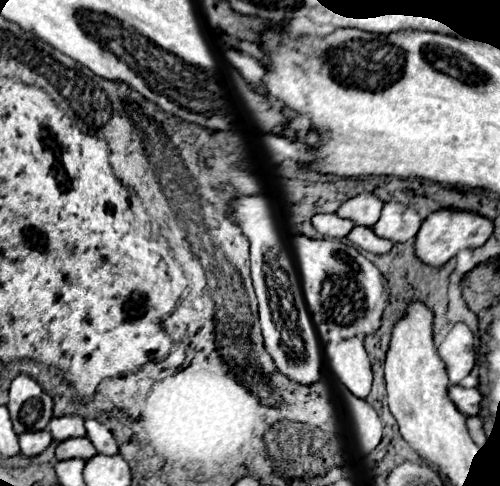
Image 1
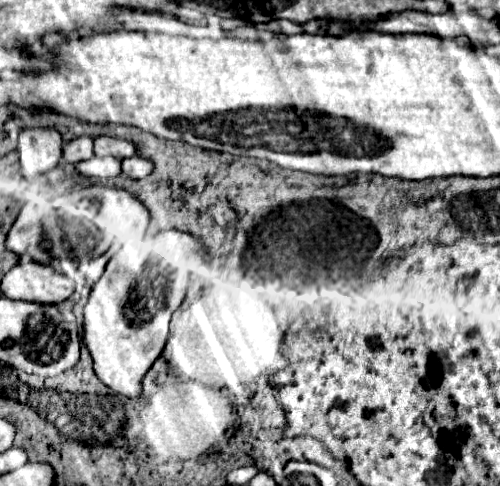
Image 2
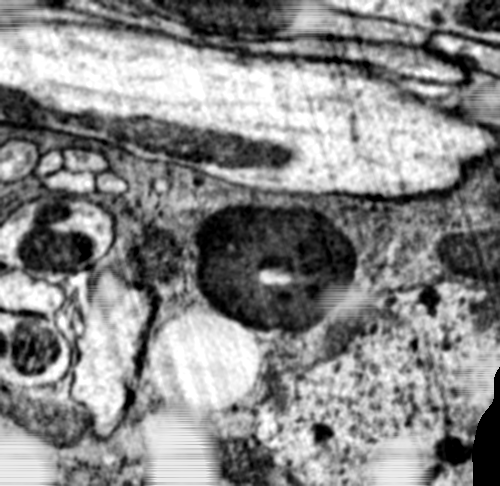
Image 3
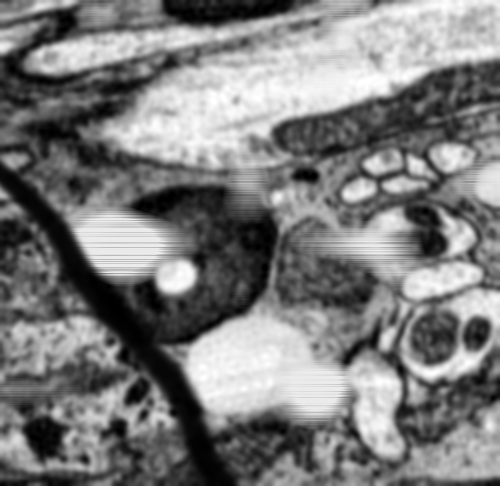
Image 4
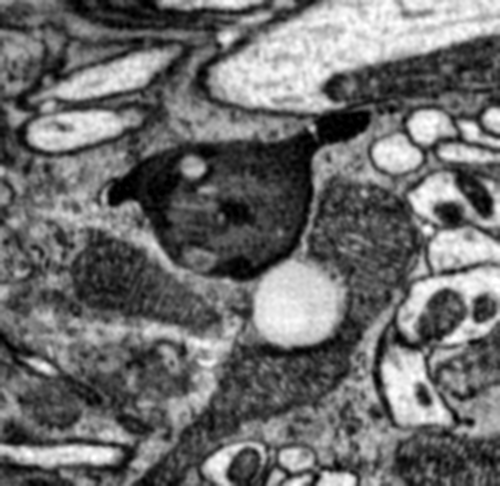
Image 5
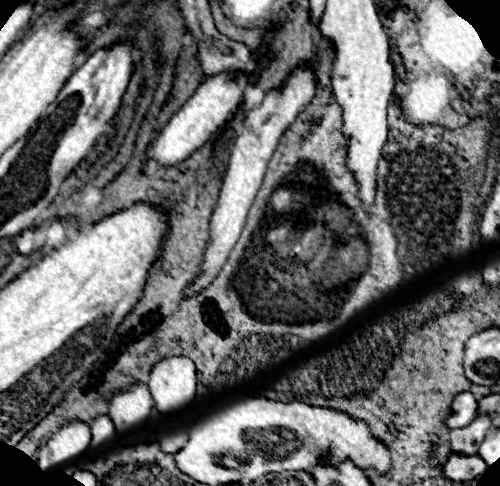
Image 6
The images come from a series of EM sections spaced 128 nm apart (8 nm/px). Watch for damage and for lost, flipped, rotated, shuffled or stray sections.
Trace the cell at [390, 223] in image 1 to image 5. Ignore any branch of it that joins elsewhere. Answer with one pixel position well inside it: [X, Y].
[471, 130]

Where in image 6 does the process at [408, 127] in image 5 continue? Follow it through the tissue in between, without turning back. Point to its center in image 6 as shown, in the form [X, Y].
[128, 409]

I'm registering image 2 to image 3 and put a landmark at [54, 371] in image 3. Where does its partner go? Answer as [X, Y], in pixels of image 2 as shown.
[75, 364]

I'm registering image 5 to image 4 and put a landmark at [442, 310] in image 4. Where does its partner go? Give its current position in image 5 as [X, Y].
[460, 278]

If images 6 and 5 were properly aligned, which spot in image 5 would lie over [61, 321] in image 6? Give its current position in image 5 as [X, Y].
[414, 43]

